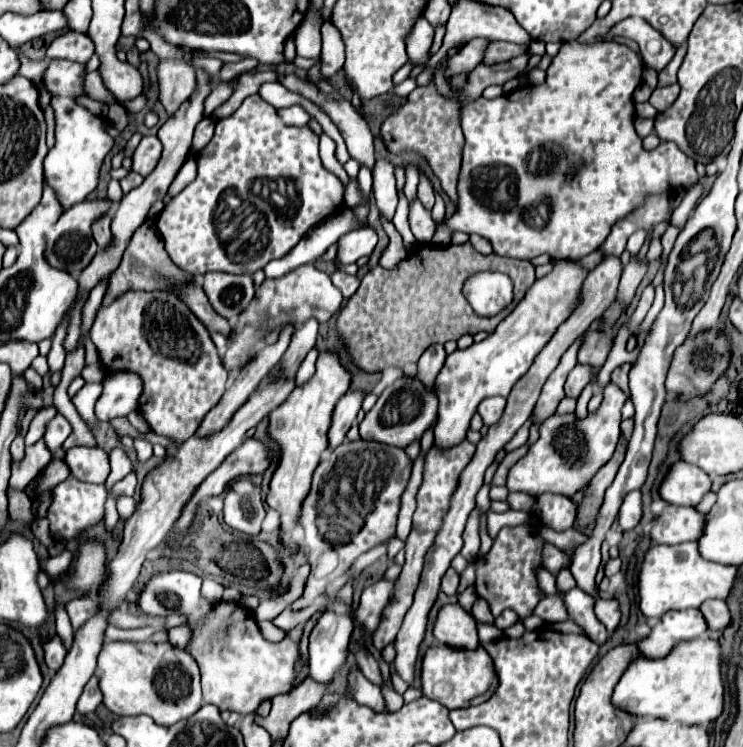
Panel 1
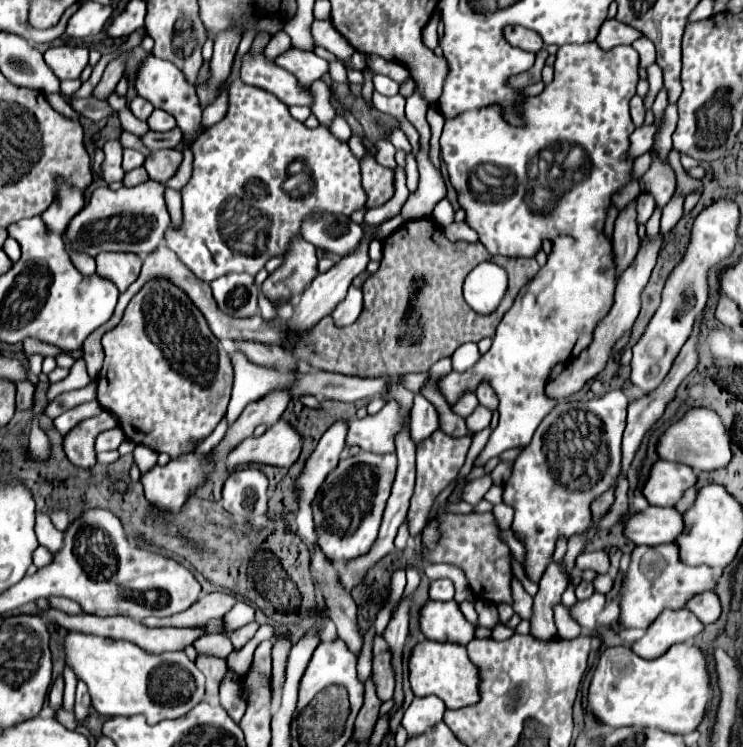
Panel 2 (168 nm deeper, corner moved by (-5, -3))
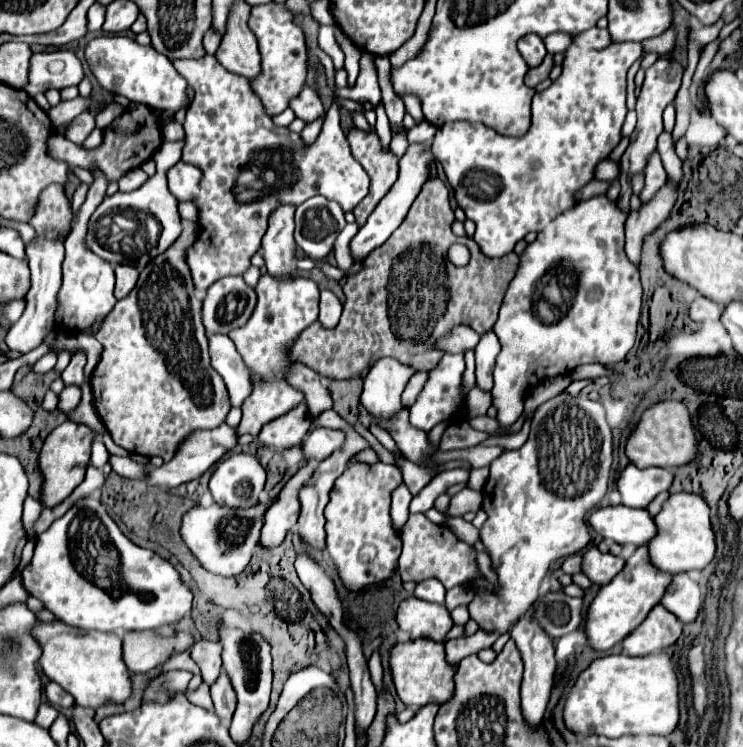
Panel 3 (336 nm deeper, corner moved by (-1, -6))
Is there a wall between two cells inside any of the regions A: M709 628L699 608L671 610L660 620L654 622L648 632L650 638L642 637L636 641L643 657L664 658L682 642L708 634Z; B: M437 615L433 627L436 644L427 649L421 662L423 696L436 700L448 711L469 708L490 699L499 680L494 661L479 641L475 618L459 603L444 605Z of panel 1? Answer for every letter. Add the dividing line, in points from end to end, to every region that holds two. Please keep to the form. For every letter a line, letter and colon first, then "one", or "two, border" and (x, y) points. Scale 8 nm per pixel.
A: one
B: two, border (436, 644), (445, 644), (465, 649), (476, 649), (481, 646)

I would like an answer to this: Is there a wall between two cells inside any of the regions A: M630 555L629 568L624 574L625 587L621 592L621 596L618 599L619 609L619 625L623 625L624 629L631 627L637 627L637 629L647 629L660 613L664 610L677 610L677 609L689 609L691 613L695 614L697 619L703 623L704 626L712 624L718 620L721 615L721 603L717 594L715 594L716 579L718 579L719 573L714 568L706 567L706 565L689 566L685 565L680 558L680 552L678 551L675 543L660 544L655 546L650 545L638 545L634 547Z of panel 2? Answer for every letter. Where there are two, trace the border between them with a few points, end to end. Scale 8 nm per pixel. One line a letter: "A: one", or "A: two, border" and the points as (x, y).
A: two, border (713, 591), (706, 589), (697, 593), (685, 604), (686, 607)

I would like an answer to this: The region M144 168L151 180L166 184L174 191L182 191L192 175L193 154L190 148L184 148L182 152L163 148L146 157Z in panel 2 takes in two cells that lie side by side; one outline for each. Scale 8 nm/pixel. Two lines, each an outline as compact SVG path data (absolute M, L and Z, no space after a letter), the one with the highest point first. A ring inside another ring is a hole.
M163 148L153 151L146 157L144 168L151 180L167 184L183 162L183 154L173 148Z
M184 148L182 151L183 162L179 166L179 169L169 181L167 181L166 187L170 187L174 191L182 191L183 187L187 185L192 175L193 170L193 154L190 148Z

